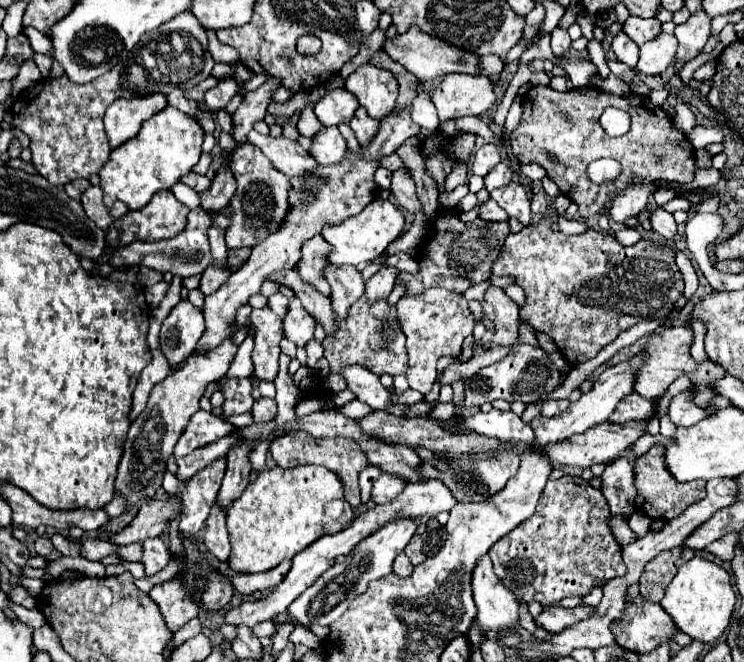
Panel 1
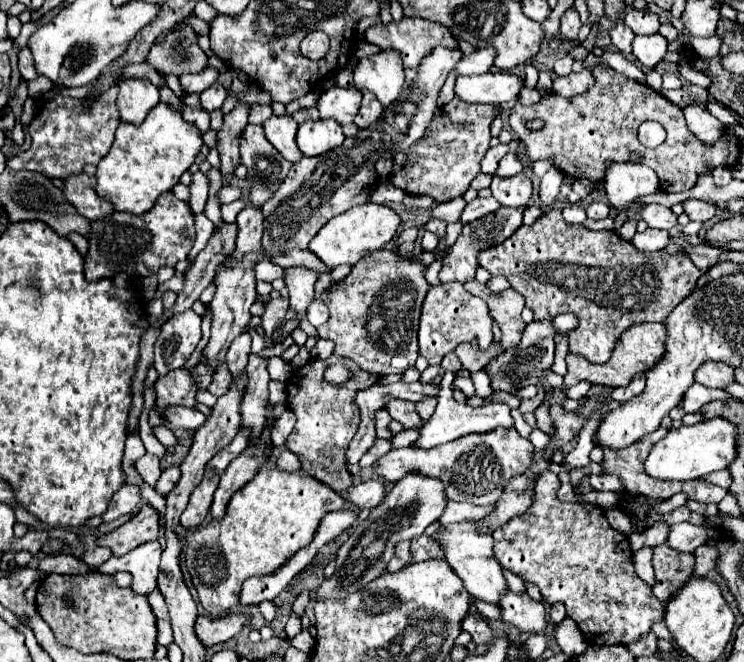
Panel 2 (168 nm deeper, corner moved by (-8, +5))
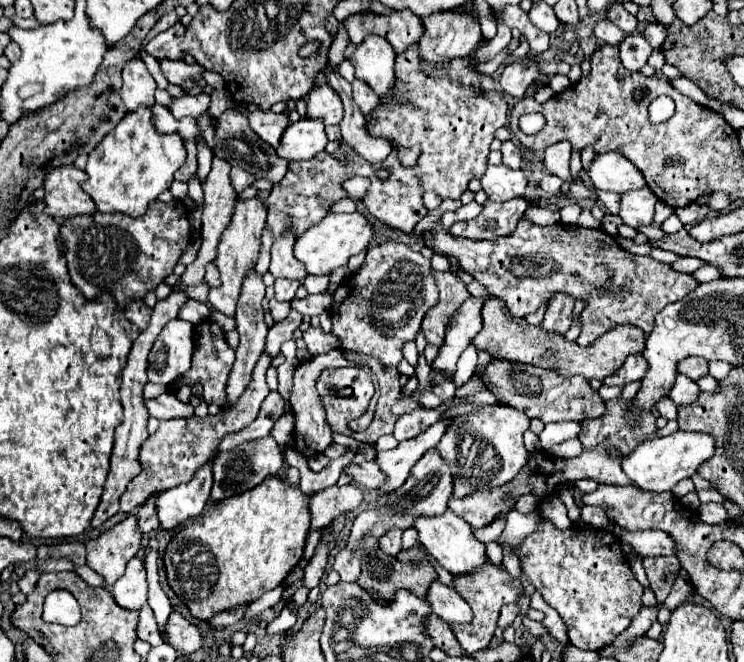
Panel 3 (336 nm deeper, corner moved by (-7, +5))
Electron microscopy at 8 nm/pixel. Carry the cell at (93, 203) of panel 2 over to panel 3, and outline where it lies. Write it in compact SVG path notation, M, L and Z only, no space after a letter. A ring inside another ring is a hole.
M64 165L54 169L44 183L46 195L46 213L56 217L78 217L86 213L96 213L96 203L82 191L82 183L86 181L86 173L76 169L74 165Z

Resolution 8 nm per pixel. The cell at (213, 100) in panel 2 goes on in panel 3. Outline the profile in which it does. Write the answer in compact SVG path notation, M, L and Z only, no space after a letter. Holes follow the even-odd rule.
M200 93L200 95L184 95L174 99L170 111L176 119L182 117L200 117L204 113L208 113L210 109L210 95Z

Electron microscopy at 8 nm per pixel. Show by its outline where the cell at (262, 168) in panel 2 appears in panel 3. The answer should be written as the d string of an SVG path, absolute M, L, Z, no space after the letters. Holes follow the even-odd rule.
M234 109L224 111L218 119L216 119L216 145L214 145L214 153L224 157L226 161L230 161L236 167L242 167L244 171L252 173L256 179L268 179L270 183L280 183L282 177L286 175L288 163L286 159L276 155L276 149L270 147L268 143L262 143L262 139L258 139L258 135L254 135L252 127L248 125L248 117L240 115Z

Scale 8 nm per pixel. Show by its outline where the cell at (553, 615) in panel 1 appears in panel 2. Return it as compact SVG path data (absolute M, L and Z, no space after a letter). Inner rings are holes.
M505 591L497 607L501 609L501 619L519 627L521 631L541 633L547 627L547 607L539 601L533 601L527 593Z

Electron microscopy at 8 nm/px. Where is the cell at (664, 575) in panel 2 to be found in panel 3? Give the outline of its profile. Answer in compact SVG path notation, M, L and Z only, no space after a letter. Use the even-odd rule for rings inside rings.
M646 557L644 559L644 569L650 581L650 587L656 593L658 603L664 603L664 599L668 597L682 565L678 563L678 559L672 557Z

